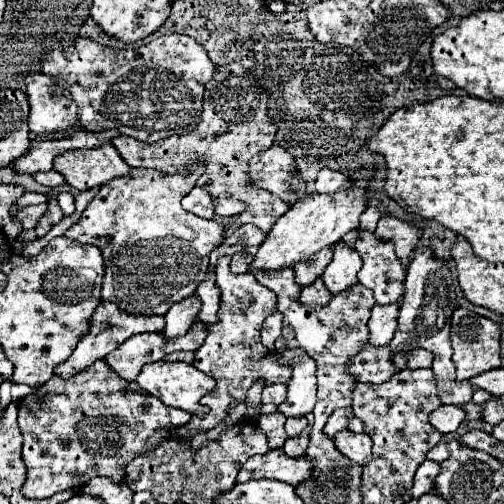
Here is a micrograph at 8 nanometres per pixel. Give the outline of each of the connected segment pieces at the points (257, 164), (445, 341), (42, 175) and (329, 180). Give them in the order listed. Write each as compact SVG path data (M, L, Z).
M276 144L258 152L250 160L250 180L256 186L280 196L280 200L284 200L289 207L308 194L306 182L302 180L294 158Z
M420 246L414 254L414 260L408 266L406 282L404 282L404 296L398 314L398 328L390 342L392 350L392 364L396 372L404 370L408 364L408 352L414 348L426 349L434 355L431 369L434 372L438 395L443 404L464 406L472 398L470 382L456 382L456 367L452 364L452 348L450 341L450 326L452 312L458 308L456 304L458 292L458 274L452 262L438 262L432 256L430 248Z
M50 170L50 172L38 172L38 174L34 174L34 178L36 178L38 184L48 186L48 188L56 188L56 186L62 186L62 184L66 182L64 176L62 176L60 172L56 172L56 170Z
M324 168L324 170L320 170L320 174L316 178L316 192L330 194L330 192L338 192L340 188L344 188L348 184L350 182L348 182L348 178L344 174L334 172L330 168Z

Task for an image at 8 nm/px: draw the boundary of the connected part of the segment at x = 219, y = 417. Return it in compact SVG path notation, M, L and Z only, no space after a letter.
M220 258L216 266L216 286L220 288L220 310L218 310L218 322L208 324L208 336L204 344L194 352L194 366L212 378L216 378L216 390L214 394L206 396L202 404L208 404L210 412L204 418L194 416L188 424L176 428L172 432L174 440L180 440L180 444L188 444L192 440L192 432L208 432L216 424L220 424L226 414L230 412L230 406L240 400L244 402L246 392L250 386L258 380L268 384L288 384L288 376L292 376L292 368L278 362L278 352L270 352L260 342L260 328L264 320L276 312L276 294L264 286L258 284L254 274L246 272L240 276L230 274L228 270L230 258Z

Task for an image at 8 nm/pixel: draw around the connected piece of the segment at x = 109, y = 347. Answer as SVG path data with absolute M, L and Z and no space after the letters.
M102 302L102 304L96 308L94 316L92 316L92 324L90 324L88 334L84 334L84 336L80 338L80 342L78 342L78 346L74 348L72 356L70 356L64 364L60 364L54 372L56 372L58 376L62 376L62 378L70 378L72 374L76 374L76 372L92 366L96 360L106 358L114 348L118 348L118 346L120 346L124 340L128 340L130 336L142 334L142 332L162 332L162 330L164 330L164 324L166 324L166 322L164 322L164 316L134 316L134 314L122 312L122 310L120 310L116 304L112 304L112 302Z

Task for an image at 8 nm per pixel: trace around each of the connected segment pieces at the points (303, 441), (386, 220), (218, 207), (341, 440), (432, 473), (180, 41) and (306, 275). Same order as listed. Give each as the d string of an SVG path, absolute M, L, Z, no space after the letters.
M306 428L300 436L296 436L296 438L288 438L282 450L284 450L288 456L304 456L304 454L306 454L306 446L308 446L308 442L310 442L310 430Z
M382 216L378 220L376 236L384 242L392 242L396 246L396 256L402 260L404 266L408 266L408 256L416 248L416 242L420 238L420 230L404 220L398 220L394 216Z
M214 198L212 200L214 202L214 212L218 214L218 216L234 216L234 214L240 214L246 206L242 204L242 202L238 202L238 200L220 200L220 198Z
M342 430L336 434L334 444L348 460L358 466L364 466L368 460L372 460L372 440L368 434L354 434L350 430Z
M424 460L420 464L420 468L416 470L416 476L414 476L414 486L412 486L412 498L420 498L422 494L430 492L432 484L434 484L434 478L438 476L440 468L436 462L432 460Z
M164 34L144 46L122 50L76 38L70 46L52 46L42 62L42 72L68 84L78 106L78 124L84 130L106 132L114 128L124 136L156 142L196 128L204 84L212 80L216 66L194 38Z
M330 244L330 246L326 246L324 250L320 250L318 254L312 256L309 261L300 261L294 265L296 282L298 282L300 286L312 284L312 282L324 272L324 268L328 266L328 262L332 260L332 248L334 248L334 246Z

